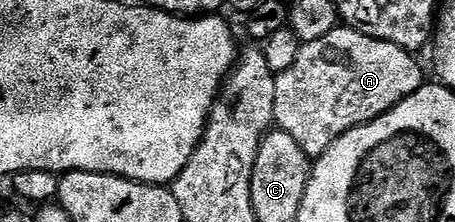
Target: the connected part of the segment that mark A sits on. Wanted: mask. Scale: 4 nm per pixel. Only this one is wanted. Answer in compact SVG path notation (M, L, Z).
M345 24L339 25L337 30L328 32L328 36L320 40L302 43L300 56L296 56L292 68L276 75L274 126L288 132L310 159L317 160L336 144L336 140L340 140L340 136L344 136L344 132L384 116L424 85L422 66L414 58L417 57L411 51L388 40L376 40Z

